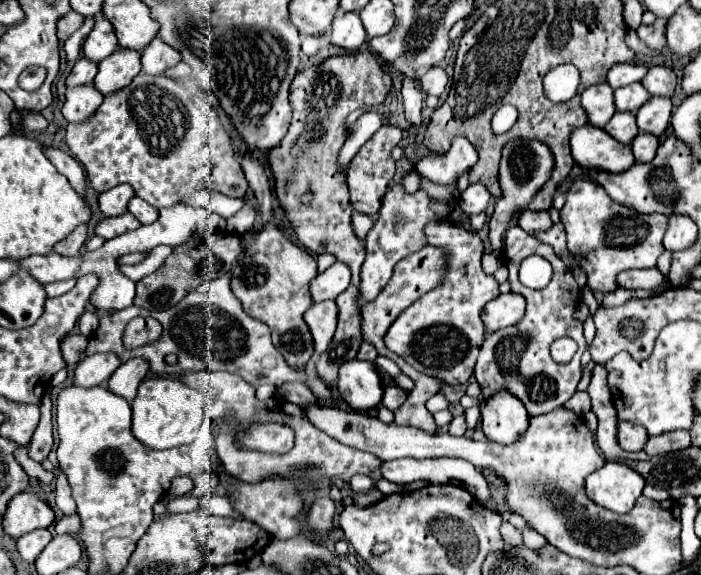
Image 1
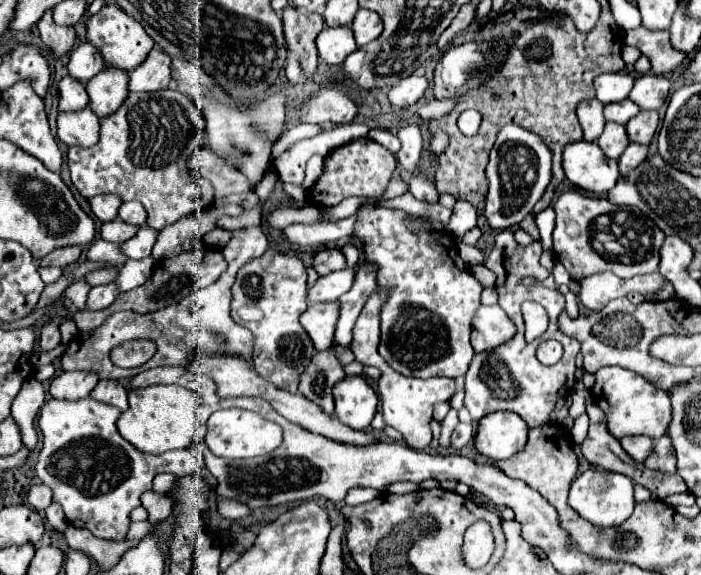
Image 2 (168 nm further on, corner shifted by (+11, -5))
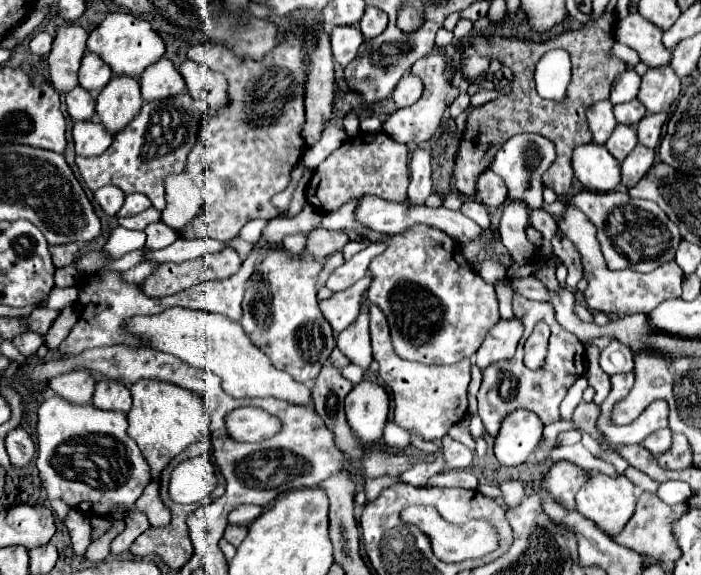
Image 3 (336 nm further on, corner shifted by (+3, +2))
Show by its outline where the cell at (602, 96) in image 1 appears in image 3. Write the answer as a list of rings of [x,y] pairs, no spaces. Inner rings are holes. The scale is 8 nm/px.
[[[601,100],[595,102],[589,110],[587,110],[587,120],[589,120],[589,130],[593,134],[593,142],[595,144],[605,144],[609,134],[615,128],[615,116],[613,116],[613,104],[611,100]]]

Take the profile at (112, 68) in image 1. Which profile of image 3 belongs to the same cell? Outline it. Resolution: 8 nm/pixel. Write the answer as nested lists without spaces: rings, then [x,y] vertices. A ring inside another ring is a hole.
[[[113,76],[109,84],[97,96],[97,118],[111,134],[117,134],[121,126],[137,114],[141,108],[139,82],[129,76]]]

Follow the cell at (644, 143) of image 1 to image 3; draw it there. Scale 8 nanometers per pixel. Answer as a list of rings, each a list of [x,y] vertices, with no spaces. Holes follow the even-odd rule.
[[[637,144],[635,150],[621,162],[621,174],[623,174],[621,182],[627,188],[635,186],[635,182],[641,180],[647,174],[647,170],[653,166],[653,160],[655,160],[655,150]]]

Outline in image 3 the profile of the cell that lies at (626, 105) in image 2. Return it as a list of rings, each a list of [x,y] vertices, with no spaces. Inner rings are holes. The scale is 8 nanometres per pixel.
[[[635,98],[635,100],[629,100],[629,102],[625,102],[625,104],[613,106],[613,112],[615,112],[615,118],[617,118],[619,124],[635,126],[635,124],[647,114],[647,108]]]

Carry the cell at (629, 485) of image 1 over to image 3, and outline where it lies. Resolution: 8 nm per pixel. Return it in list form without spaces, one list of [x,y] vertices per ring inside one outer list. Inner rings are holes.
[[[593,472],[589,476],[589,480],[581,486],[581,490],[577,492],[577,510],[593,520],[605,534],[615,536],[623,530],[623,526],[629,522],[629,518],[635,512],[635,504],[637,504],[637,496],[635,496],[635,486],[633,482],[629,482],[629,478],[625,474],[619,476],[607,476],[603,472]]]

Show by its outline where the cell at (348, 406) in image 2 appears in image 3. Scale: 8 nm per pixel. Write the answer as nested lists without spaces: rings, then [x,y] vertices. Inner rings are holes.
[[[367,380],[355,384],[345,398],[345,414],[361,442],[377,442],[383,436],[383,426],[389,414],[387,390]]]

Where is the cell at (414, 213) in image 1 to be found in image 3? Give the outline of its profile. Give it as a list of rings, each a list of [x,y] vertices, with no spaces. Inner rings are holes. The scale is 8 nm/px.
[[[361,306],[359,316],[351,322],[351,326],[347,330],[343,330],[339,334],[337,346],[351,360],[351,364],[369,368],[373,358],[371,358],[371,342],[369,342],[369,310],[367,310],[367,306]]]

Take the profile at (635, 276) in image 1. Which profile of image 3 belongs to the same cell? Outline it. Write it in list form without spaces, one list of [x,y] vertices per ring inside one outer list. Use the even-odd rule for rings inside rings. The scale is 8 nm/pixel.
[[[571,208],[563,216],[563,220],[559,222],[559,228],[575,242],[575,246],[577,246],[577,250],[581,254],[585,278],[589,282],[589,286],[587,286],[587,290],[583,294],[585,294],[585,302],[587,302],[587,306],[591,310],[605,312],[607,316],[611,316],[611,314],[627,314],[627,312],[649,314],[661,302],[681,296],[683,270],[675,262],[661,264],[653,272],[647,272],[647,274],[639,274],[639,272],[633,272],[633,270],[615,270],[615,272],[611,270],[609,272],[609,268],[603,262],[603,254],[599,250],[599,242],[595,238],[593,224],[585,218],[585,214],[581,214],[577,208]]]

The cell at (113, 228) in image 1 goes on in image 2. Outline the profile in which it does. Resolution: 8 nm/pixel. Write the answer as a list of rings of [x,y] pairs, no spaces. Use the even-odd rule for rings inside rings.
[[[115,219],[115,221],[109,221],[109,223],[103,223],[101,225],[101,237],[105,241],[113,241],[113,243],[123,243],[127,239],[131,239],[135,233],[137,233],[137,225],[129,225],[121,219]]]

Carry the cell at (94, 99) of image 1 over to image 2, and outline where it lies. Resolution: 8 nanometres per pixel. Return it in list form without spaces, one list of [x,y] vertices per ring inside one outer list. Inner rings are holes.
[[[89,109],[59,113],[57,137],[69,147],[93,147],[99,141],[99,117]]]

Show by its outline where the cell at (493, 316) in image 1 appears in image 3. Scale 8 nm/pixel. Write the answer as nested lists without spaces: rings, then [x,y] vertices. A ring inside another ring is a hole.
[[[501,318],[487,334],[487,338],[483,340],[481,348],[475,354],[475,362],[477,366],[483,370],[485,366],[497,362],[497,360],[505,360],[505,358],[513,358],[515,348],[519,344],[523,336],[523,322],[519,318]]]

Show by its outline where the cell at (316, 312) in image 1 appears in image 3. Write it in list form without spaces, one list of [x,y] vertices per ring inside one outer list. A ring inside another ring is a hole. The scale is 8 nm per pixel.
[[[365,276],[357,284],[353,284],[351,288],[343,290],[343,292],[335,292],[331,298],[319,302],[321,314],[331,324],[335,334],[345,330],[357,318],[359,306],[363,302],[365,290],[369,288],[369,282],[371,282],[371,278]]]

